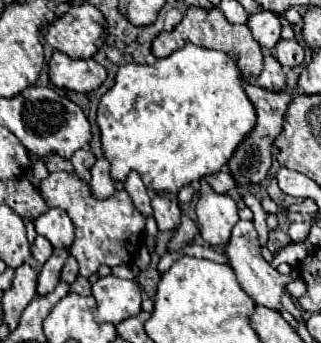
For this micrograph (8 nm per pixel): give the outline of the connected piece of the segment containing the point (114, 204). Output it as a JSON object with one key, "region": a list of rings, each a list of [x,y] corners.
{"region":[[[89,146],[77,150],[71,162],[75,166],[73,174],[53,172],[41,182],[39,190],[41,190],[41,196],[45,196],[45,202],[51,208],[65,210],[75,226],[75,242],[71,246],[71,256],[79,262],[79,274],[89,278],[103,264],[109,268],[131,264],[133,256],[141,248],[145,218],[137,212],[137,208],[133,206],[125,190],[117,190],[113,196],[105,200],[97,200],[91,196],[91,190],[89,190],[91,172],[89,170],[95,162],[95,156],[91,154]]]}

